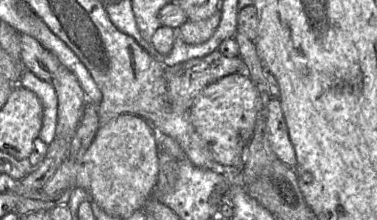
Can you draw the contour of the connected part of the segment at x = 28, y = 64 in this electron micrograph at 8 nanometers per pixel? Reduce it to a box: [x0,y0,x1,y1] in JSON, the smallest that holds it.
[20,34,60,83]

